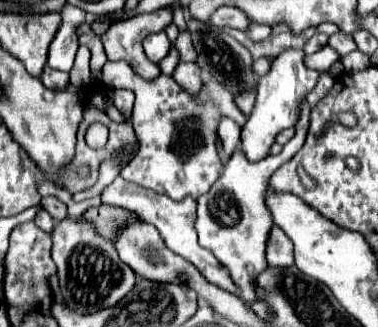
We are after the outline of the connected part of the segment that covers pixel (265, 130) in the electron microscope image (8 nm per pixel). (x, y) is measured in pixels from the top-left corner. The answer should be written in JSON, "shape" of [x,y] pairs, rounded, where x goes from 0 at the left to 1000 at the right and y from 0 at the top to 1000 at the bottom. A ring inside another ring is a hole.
{"shape":[[[749,153],[733,171],[733,183],[717,196],[712,226],[685,239],[680,306],[675,306],[669,343],[653,361],[653,379],[643,385],[643,404],[638,404],[638,459],[653,477],[653,489],[680,495],[680,489],[706,483],[717,446],[728,440],[728,416],[743,398],[780,385],[796,306],[823,281],[823,269],[839,257],[839,239],[849,232],[844,220],[807,208],[802,171],[807,171],[802,153]]]}

